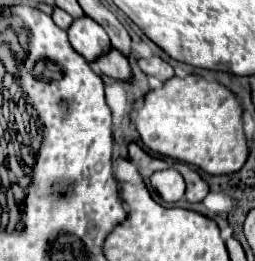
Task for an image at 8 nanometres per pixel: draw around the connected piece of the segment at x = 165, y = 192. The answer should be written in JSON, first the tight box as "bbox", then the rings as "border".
{"bbox":[150,169,185,203],"border":[[[177,169],[155,171],[150,177],[151,187],[165,203],[177,203],[185,193],[185,181]]]}

